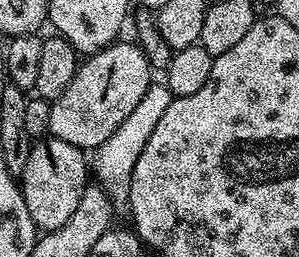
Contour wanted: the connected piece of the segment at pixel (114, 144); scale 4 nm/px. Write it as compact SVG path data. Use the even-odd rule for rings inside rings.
M153 83L152 87L146 90L146 94L142 94L142 102L134 106L134 110L122 122L122 126L118 126L118 130L114 130L114 134L110 134L110 138L106 138L106 142L102 142L102 146L95 149L95 181L106 190L106 194L114 202L127 201L134 174L134 162L138 162L138 154L142 154L142 146L146 146L150 134L154 134L154 126L158 126L158 121L162 119L162 114L166 114L166 106L170 106L172 99L174 99L172 91L163 83Z

